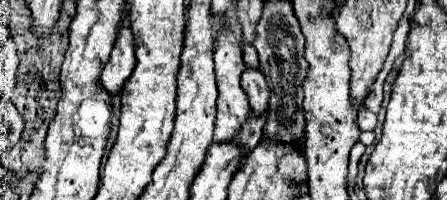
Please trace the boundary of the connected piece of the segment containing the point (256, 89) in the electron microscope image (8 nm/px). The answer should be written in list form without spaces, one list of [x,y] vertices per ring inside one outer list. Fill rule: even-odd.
[[[246,68],[242,74],[242,86],[244,86],[244,92],[248,94],[252,112],[264,114],[268,108],[268,98],[270,98],[270,90],[264,80],[264,74],[256,68]]]

